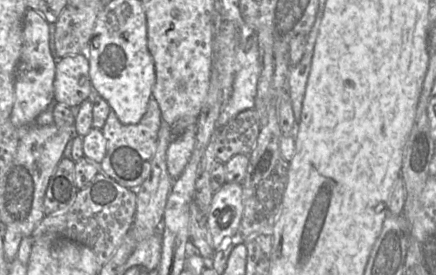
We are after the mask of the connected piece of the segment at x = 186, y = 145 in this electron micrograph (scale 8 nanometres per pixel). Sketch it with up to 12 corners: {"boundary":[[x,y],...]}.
{"boundary":[[196,127],[187,128],[170,142],[168,174],[178,178],[196,142]]}

